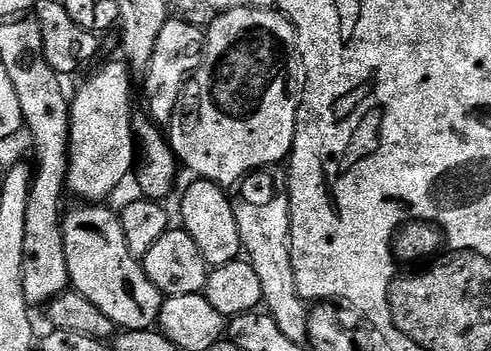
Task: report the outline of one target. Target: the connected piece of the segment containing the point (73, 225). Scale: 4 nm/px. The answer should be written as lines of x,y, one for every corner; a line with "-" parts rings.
77,205
60,224
63,253
72,290
87,297
91,305
111,317
114,328
127,331
150,330
160,320
163,296
145,276
145,268
131,257
123,225
116,214
93,215
92,206

